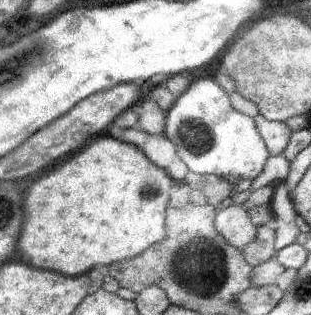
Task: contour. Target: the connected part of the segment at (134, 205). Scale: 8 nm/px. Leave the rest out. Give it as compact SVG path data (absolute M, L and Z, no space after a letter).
M109 133L101 134L95 137L95 141L91 141L91 145L82 147L74 154L69 155L66 161L62 161L59 167L51 169L49 177L45 173L45 175L41 175L39 179L35 179L31 183L31 187L27 189L27 229L23 229L23 249L21 249L21 253L25 257L29 257L29 263L35 265L37 269L57 271L60 274L65 273L65 275L71 275L71 277L88 273L95 265L111 265L117 261L137 257L145 249L151 248L151 245L159 244L165 240L165 211L168 211L169 191L171 191L171 177L169 177L169 174L163 168L153 165L142 152L142 148L127 142L122 142Z

